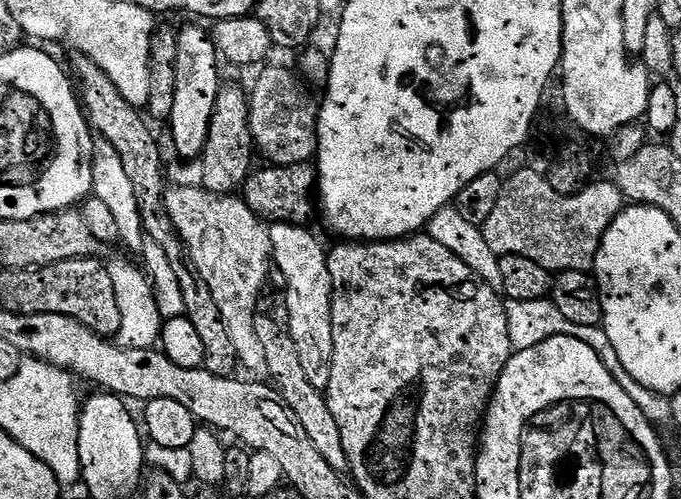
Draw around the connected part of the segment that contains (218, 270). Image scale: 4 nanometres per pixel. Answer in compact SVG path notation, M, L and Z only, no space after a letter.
M169 187L164 194L164 205L182 242L188 247L198 274L202 274L202 282L206 282L210 294L214 294L214 303L222 313L222 322L226 322L226 330L238 353L240 368L248 371L245 373L249 377L267 377L266 350L258 339L255 322L258 298L269 283L268 271L271 273L274 268L269 225L250 210L243 198L215 196L203 187Z

